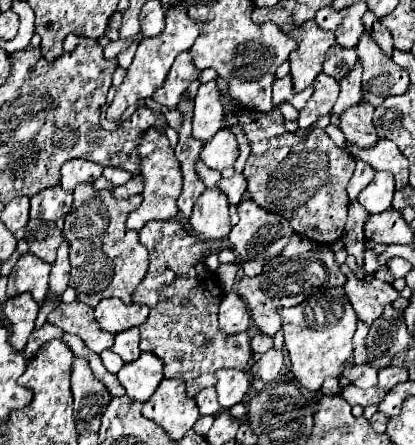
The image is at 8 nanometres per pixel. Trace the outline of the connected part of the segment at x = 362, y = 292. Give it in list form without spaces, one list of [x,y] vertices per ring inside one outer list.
[[[348,273],[344,289],[350,297],[354,311],[358,313],[358,319],[362,319],[366,325],[372,325],[378,317],[382,317],[384,309],[398,299],[398,291],[386,281],[374,279],[372,283],[364,283],[352,273]]]

